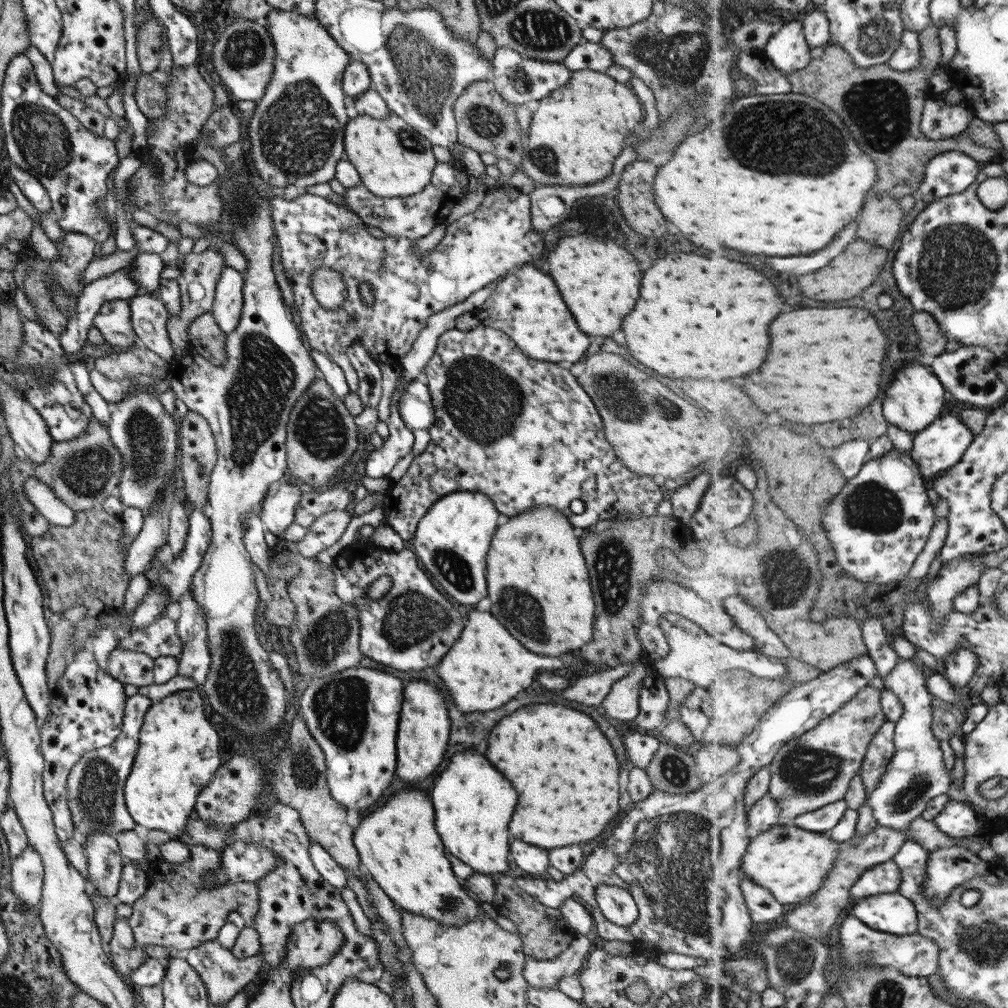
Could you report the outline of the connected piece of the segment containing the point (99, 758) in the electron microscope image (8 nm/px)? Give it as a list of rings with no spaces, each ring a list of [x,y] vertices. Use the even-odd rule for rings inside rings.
[[[134,694],[125,699],[120,733],[106,747],[83,753],[67,775],[67,807],[72,828],[86,838],[92,832],[104,832],[114,837],[118,832],[132,830],[136,822],[124,806],[123,788],[138,747],[138,732],[145,711],[152,705],[146,696]]]

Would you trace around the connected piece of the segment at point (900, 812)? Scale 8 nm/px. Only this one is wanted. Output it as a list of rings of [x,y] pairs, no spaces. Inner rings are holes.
[[[900,658],[897,666],[884,678],[886,688],[901,699],[904,713],[896,722],[894,736],[895,754],[887,767],[887,773],[879,780],[877,789],[866,793],[866,803],[880,826],[905,831],[910,824],[922,817],[927,804],[951,790],[953,776],[945,768],[943,750],[933,734],[933,694],[927,688],[929,671],[917,659]]]

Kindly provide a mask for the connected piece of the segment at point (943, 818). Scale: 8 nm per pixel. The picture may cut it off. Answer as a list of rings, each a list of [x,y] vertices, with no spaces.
[[[951,800],[945,811],[935,818],[935,824],[953,839],[962,840],[973,836],[983,829],[984,818],[975,812],[969,804]]]

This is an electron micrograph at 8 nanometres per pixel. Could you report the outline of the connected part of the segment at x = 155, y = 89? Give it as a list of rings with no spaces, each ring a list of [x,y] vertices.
[[[151,73],[138,76],[133,97],[136,106],[147,119],[159,118],[166,111],[164,101],[167,97],[165,97],[164,86],[158,77]]]

